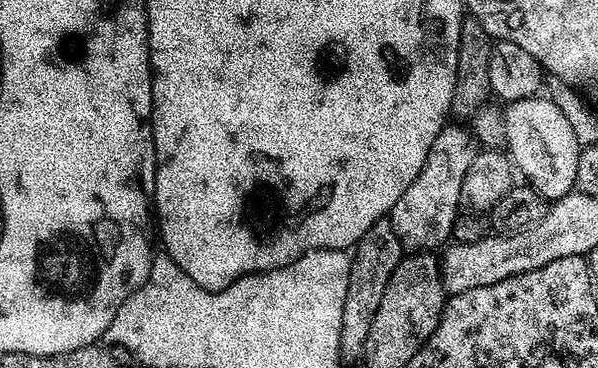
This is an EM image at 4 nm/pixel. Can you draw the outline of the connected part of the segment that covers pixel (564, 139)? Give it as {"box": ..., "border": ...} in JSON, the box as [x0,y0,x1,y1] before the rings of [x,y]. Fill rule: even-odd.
{"box":[504,94,581,201],"border":[[[537,94],[530,98],[507,101],[504,108],[504,121],[506,122],[506,152],[510,157],[515,171],[520,172],[525,181],[532,185],[534,190],[546,201],[560,200],[576,188],[576,175],[578,174],[578,158],[581,146],[574,136],[573,127],[566,122],[566,117],[558,106],[549,98]]]}

